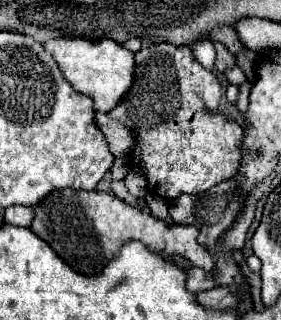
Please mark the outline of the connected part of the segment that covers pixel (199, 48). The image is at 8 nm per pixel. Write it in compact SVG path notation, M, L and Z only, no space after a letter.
M197 41L189 45L195 53L195 59L199 59L201 65L205 65L211 73L215 73L215 47L211 41Z

